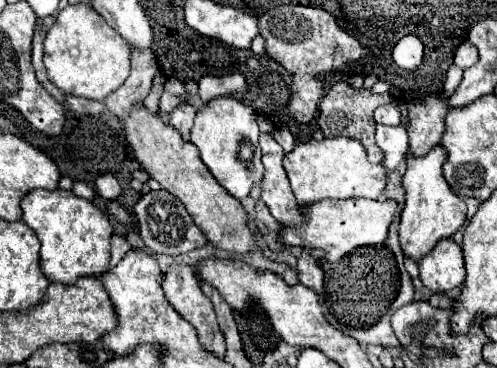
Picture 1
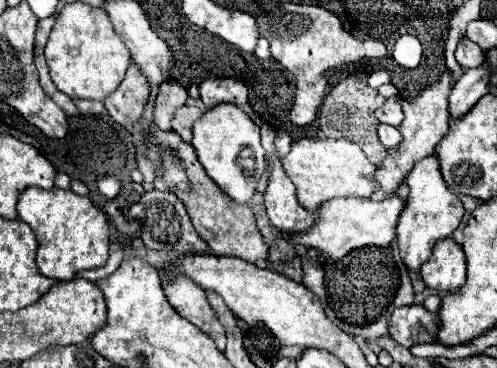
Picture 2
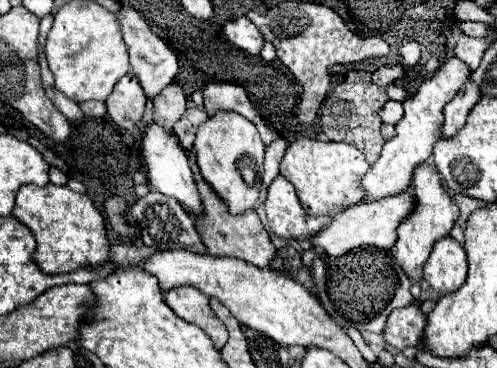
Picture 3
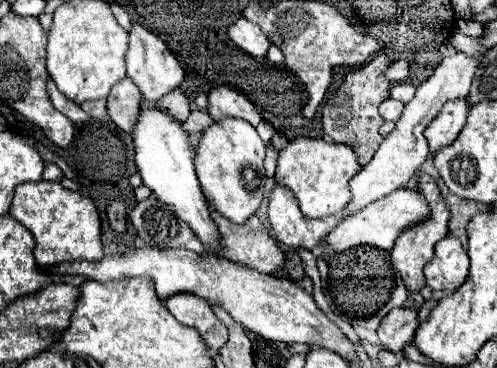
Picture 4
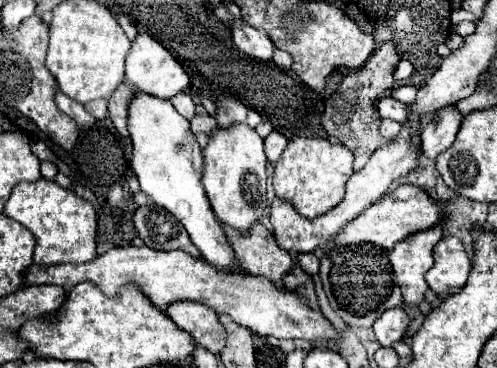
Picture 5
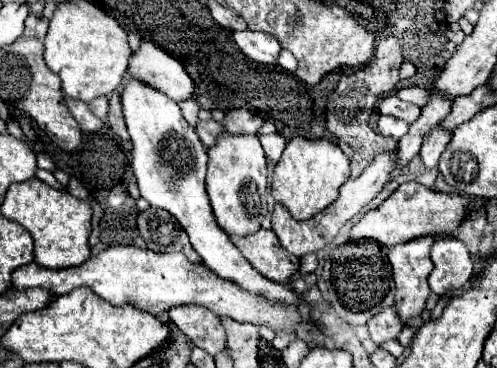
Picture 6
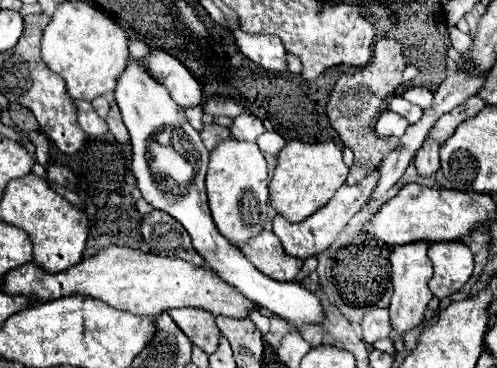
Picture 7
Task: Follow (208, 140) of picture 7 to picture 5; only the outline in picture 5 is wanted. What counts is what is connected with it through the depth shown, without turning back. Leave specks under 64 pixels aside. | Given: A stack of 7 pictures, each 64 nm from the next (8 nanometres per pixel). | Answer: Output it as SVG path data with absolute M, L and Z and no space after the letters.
M196 114L192 120L190 120L190 128L192 132L196 134L196 140L200 142L200 146L204 148L212 136L212 132L218 128L216 120L212 116L202 116L202 114Z

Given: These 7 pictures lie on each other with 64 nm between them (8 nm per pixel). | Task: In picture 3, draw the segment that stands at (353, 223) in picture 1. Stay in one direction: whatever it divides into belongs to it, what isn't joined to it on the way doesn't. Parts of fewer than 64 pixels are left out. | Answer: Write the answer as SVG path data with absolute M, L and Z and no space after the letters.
M410 192L394 194L376 202L358 202L346 208L344 212L332 216L330 224L326 224L326 228L318 232L310 242L314 246L324 248L330 256L342 256L358 246L376 246L382 250L390 250L396 242L396 228L408 214L414 212L414 208L416 208L416 198Z

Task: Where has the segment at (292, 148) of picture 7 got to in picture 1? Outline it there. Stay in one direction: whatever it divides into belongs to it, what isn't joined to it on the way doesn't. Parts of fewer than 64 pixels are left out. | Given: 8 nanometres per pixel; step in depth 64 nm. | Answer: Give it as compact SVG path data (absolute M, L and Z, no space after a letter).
M342 136L298 144L290 154L284 156L284 168L300 206L308 206L326 198L378 198L378 194L386 188L384 166L368 162L364 146Z

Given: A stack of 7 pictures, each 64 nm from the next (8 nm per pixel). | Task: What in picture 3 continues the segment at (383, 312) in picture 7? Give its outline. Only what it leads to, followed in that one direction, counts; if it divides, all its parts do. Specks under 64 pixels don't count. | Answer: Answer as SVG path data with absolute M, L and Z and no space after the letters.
M406 306L392 310L388 316L386 328L382 332L386 344L394 346L396 350L404 350L406 346L420 344L420 332L424 330L426 316L422 314L420 306Z

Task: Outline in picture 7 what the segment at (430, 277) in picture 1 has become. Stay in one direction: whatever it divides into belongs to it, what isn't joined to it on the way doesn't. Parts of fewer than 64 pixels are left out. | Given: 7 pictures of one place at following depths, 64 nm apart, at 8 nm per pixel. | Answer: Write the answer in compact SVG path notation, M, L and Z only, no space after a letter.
M432 242L428 258L434 264L430 290L440 300L460 292L472 276L474 256L464 242Z

